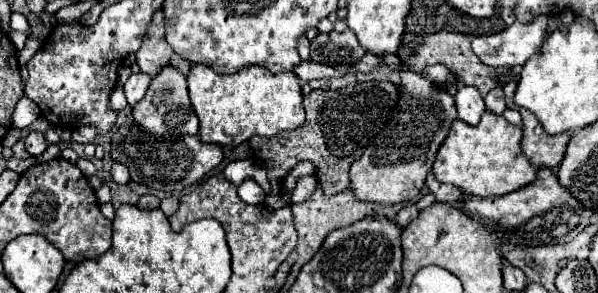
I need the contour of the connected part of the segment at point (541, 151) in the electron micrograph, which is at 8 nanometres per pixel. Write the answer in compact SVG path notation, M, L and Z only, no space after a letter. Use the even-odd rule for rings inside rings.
M518 109L522 115L522 153L528 157L528 161L536 167L548 167L556 169L564 157L566 143L570 141L570 133L560 135L546 135L526 109Z

